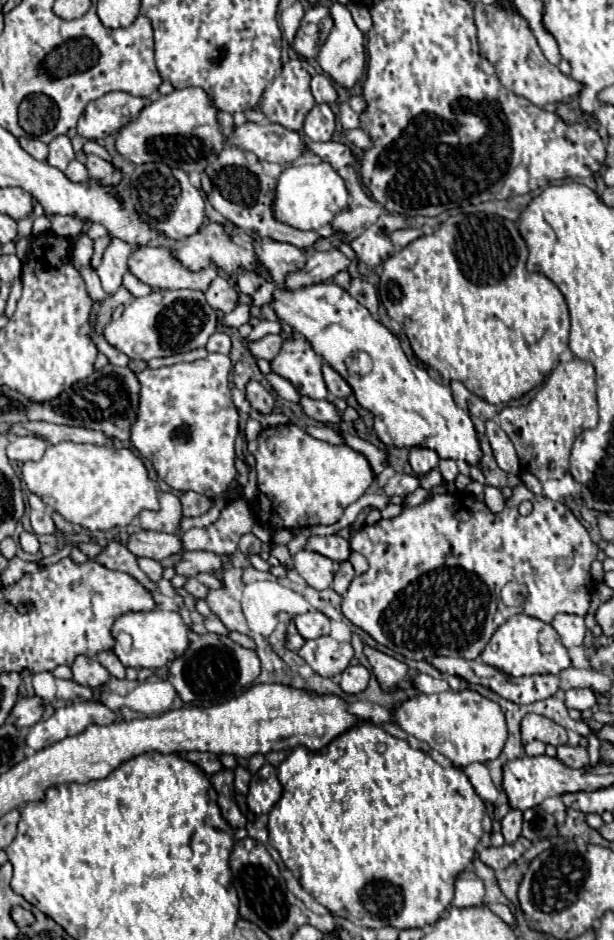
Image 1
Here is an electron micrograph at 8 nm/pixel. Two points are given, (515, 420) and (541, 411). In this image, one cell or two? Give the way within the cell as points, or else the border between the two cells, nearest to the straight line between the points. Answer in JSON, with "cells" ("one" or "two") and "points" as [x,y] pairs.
{"cells":"one","points":[[527,415]]}

